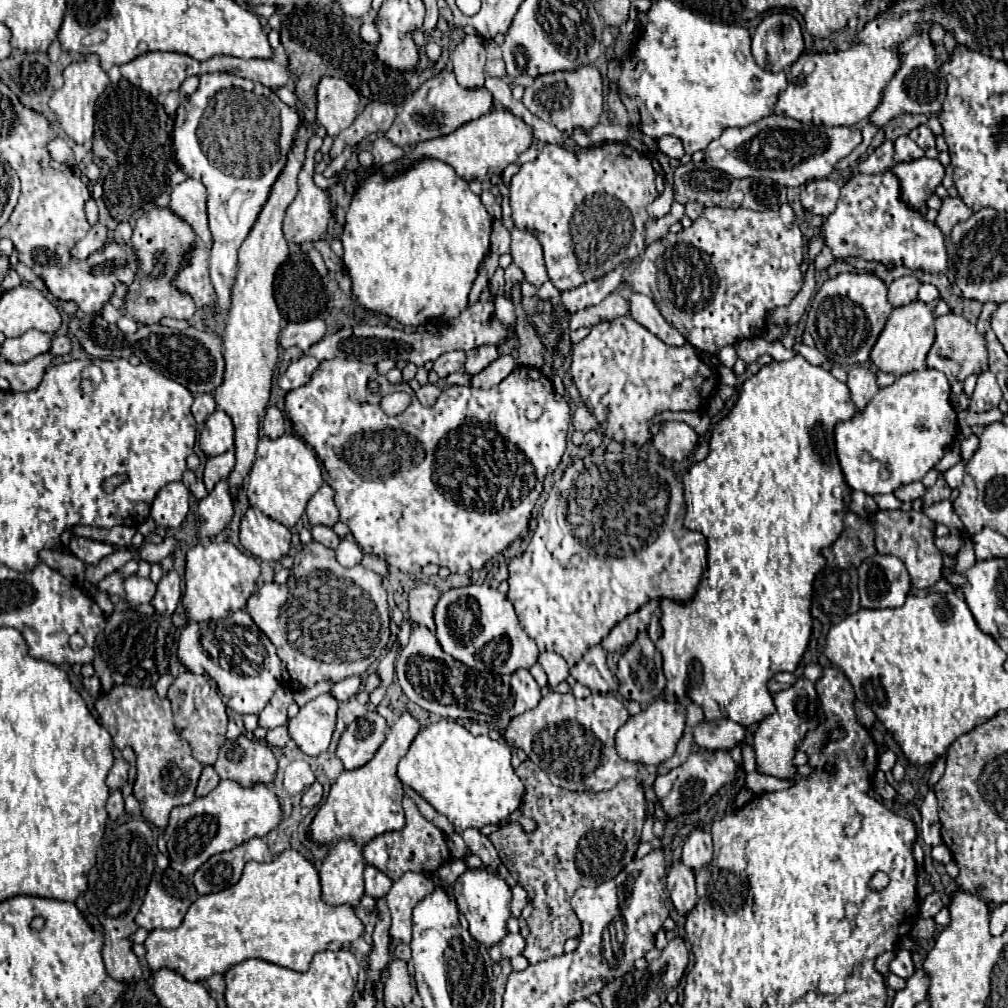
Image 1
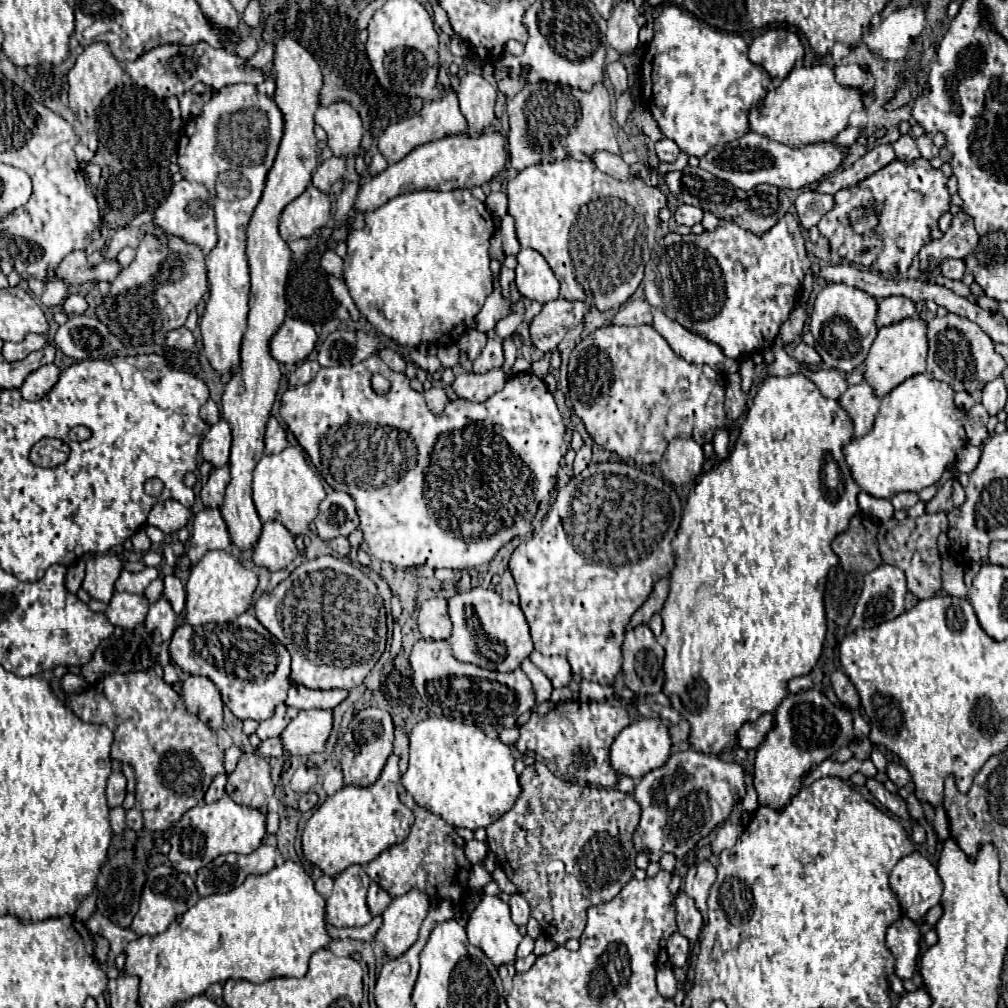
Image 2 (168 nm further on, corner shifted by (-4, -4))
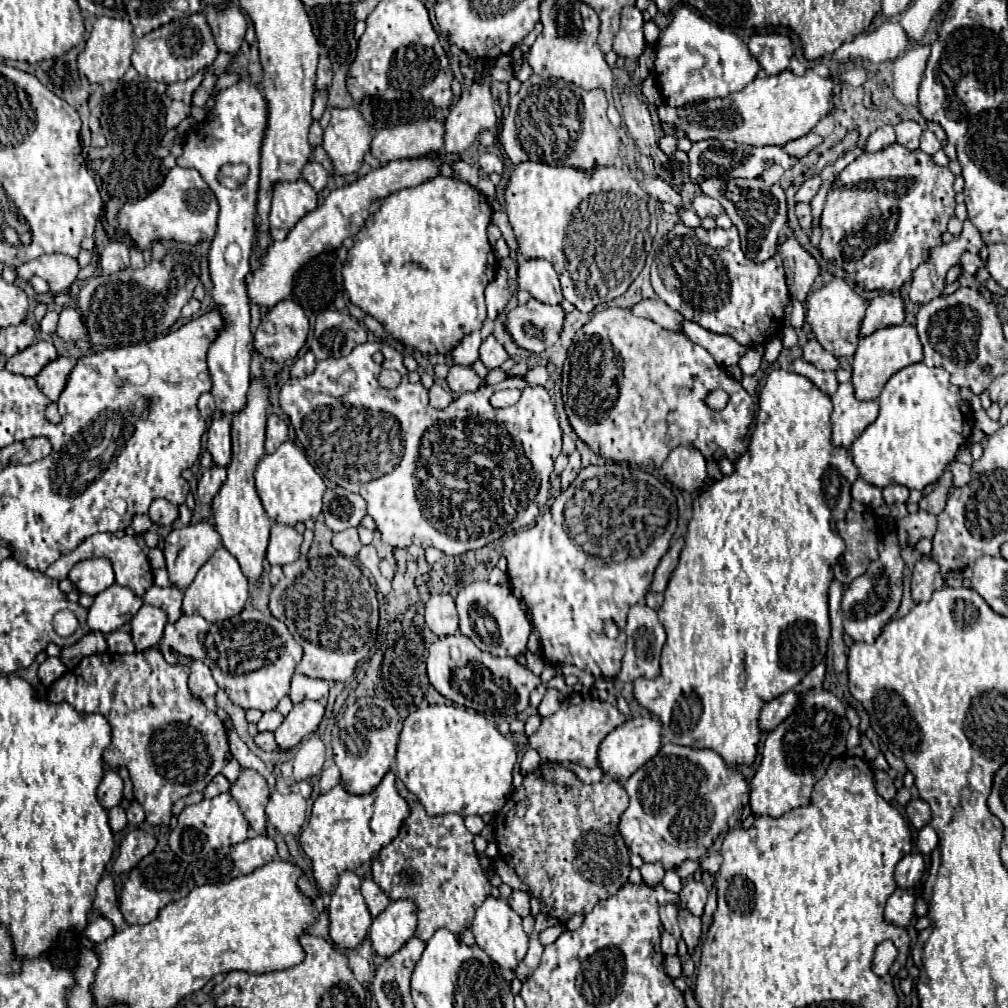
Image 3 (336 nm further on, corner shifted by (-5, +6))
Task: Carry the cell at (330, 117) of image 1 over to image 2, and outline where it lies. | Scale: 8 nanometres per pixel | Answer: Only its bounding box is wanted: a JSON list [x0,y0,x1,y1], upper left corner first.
[315,100,363,156]

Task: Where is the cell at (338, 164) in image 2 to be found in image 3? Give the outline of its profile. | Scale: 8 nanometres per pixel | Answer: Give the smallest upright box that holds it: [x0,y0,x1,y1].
[302,162,330,192]

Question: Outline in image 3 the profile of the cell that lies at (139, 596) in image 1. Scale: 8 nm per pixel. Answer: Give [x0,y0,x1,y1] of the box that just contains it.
[88,584,142,634]

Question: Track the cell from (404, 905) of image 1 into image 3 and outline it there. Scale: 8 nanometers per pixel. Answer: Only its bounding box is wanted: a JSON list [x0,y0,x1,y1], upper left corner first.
[370,900,416,956]

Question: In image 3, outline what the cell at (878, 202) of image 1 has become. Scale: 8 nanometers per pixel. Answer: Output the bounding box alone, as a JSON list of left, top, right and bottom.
[960,252,986,274]

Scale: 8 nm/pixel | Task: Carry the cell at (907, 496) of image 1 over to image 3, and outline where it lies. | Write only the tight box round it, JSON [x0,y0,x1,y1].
[882,484,908,506]

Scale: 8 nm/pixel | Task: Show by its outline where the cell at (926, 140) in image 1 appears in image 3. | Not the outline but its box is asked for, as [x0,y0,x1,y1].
[920,130,942,156]

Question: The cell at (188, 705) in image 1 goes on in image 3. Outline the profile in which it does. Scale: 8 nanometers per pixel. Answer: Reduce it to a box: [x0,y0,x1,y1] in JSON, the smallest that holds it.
[188,660,218,698]

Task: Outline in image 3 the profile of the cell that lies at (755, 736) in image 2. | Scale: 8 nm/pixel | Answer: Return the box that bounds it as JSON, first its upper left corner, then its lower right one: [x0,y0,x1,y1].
[760,692,800,732]

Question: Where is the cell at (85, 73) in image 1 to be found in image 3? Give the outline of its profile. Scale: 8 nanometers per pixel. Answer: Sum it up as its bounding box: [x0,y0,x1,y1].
[78,16,134,82]

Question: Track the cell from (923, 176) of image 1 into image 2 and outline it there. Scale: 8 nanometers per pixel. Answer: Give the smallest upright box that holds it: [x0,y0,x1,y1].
[817,158,951,274]

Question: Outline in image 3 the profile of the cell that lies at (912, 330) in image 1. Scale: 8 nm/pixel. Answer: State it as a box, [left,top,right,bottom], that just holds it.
[852,324,922,400]

